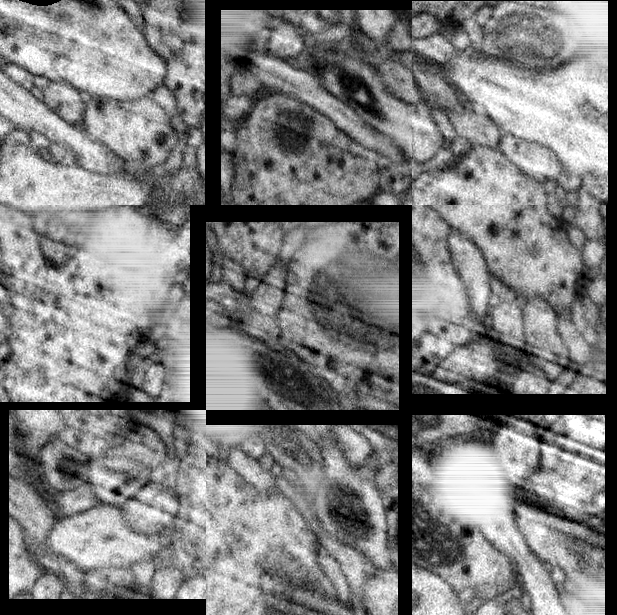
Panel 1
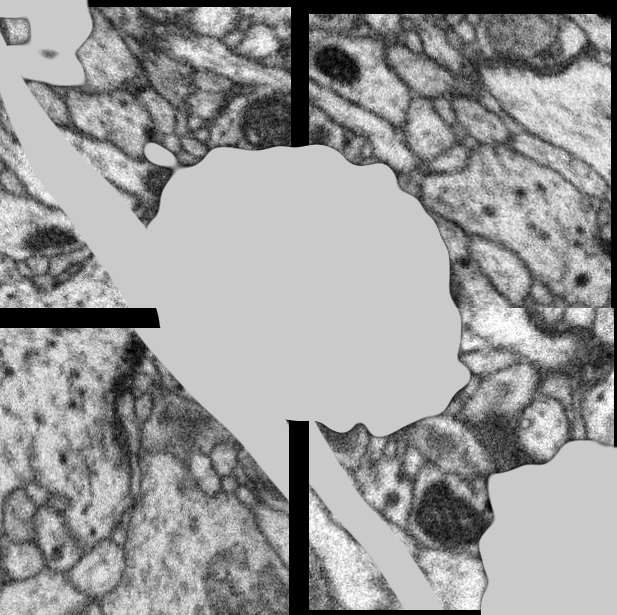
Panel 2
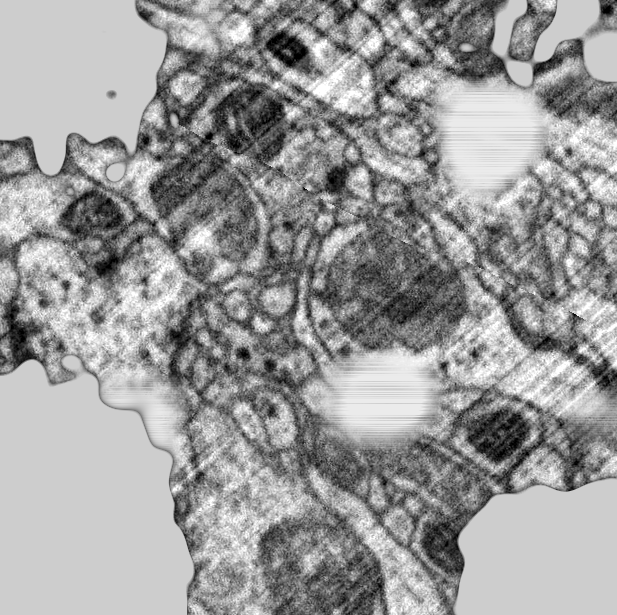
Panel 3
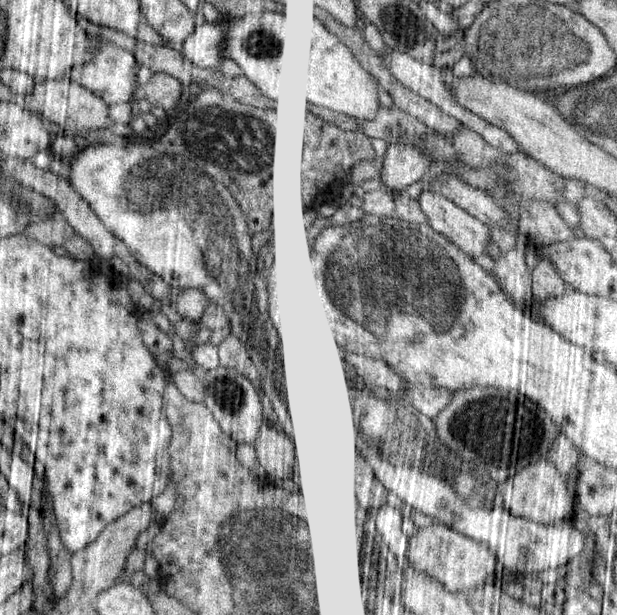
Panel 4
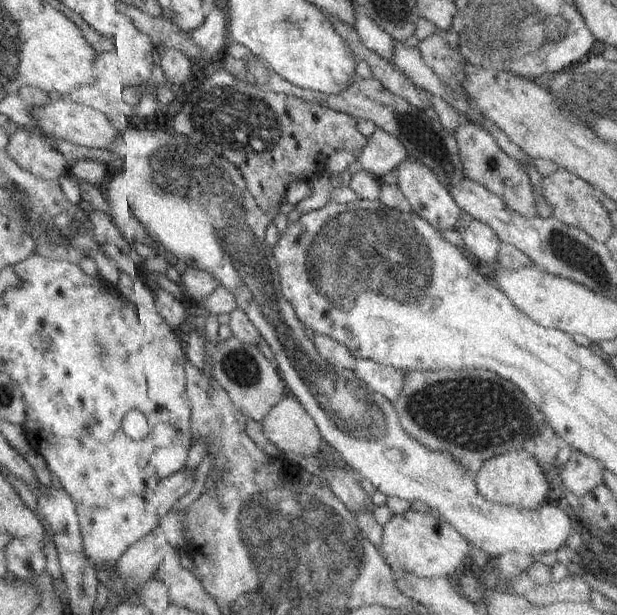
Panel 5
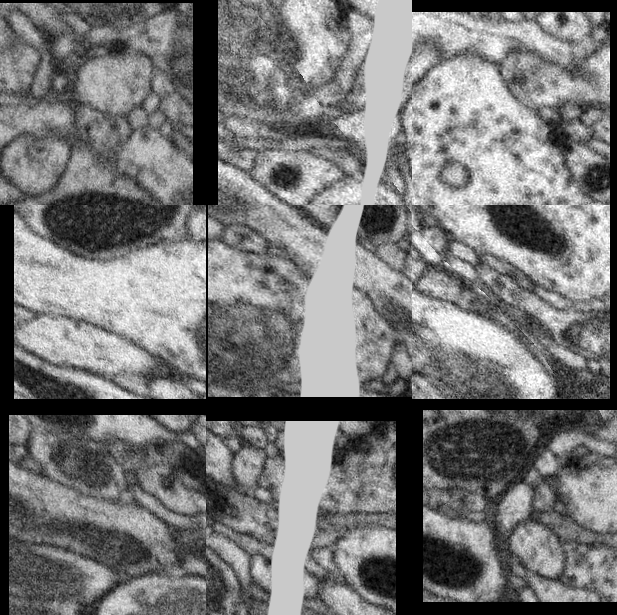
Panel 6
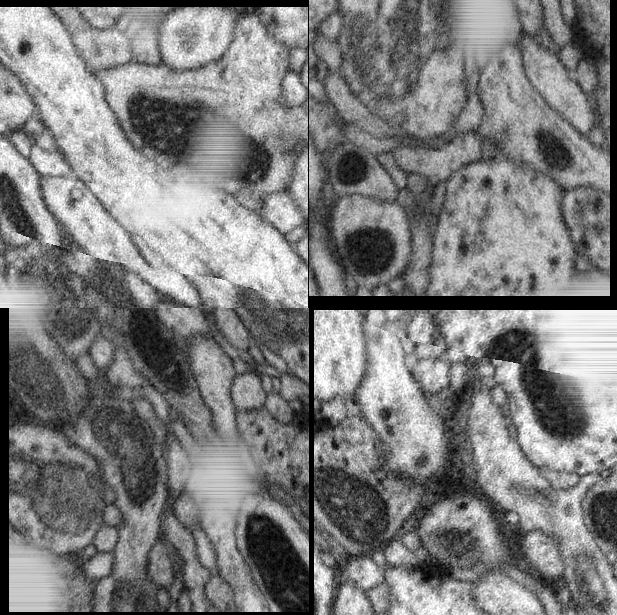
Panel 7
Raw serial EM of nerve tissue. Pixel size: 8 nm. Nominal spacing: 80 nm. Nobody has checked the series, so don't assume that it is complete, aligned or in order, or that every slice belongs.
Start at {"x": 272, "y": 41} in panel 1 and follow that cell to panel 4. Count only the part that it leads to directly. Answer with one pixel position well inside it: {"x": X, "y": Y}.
{"x": 203, "y": 49}

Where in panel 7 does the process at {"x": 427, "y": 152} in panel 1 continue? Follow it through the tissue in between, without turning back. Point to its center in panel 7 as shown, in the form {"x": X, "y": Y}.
{"x": 248, "y": 391}

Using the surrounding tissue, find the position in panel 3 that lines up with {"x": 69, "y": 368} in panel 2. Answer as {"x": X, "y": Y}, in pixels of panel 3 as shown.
{"x": 115, "y": 357}

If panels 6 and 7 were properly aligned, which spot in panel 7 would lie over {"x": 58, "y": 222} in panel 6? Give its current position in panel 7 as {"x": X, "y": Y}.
{"x": 136, "y": 110}

